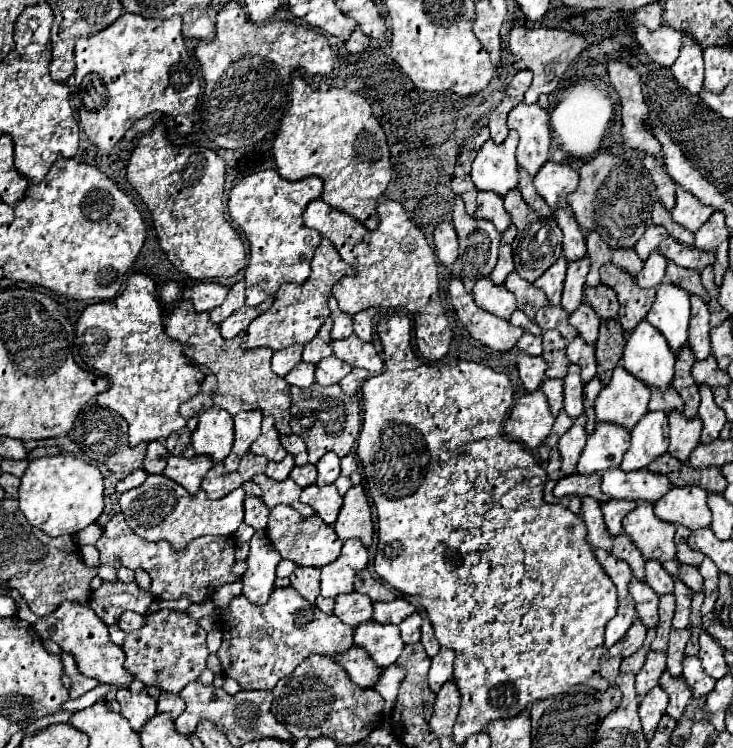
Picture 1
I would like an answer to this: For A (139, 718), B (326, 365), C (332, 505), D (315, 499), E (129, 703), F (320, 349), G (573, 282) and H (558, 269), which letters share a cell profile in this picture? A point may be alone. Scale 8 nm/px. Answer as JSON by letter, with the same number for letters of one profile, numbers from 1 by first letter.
{"A":1,"B":2,"C":3,"D":3,"E":1,"F":4,"G":5,"H":6}

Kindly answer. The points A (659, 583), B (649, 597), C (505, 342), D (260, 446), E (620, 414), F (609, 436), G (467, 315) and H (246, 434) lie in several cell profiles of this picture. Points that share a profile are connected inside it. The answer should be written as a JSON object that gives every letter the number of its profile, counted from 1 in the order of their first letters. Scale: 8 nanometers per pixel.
{"A":1,"B":2,"C":3,"D":4,"E":5,"F":6,"G":3,"H":7}

